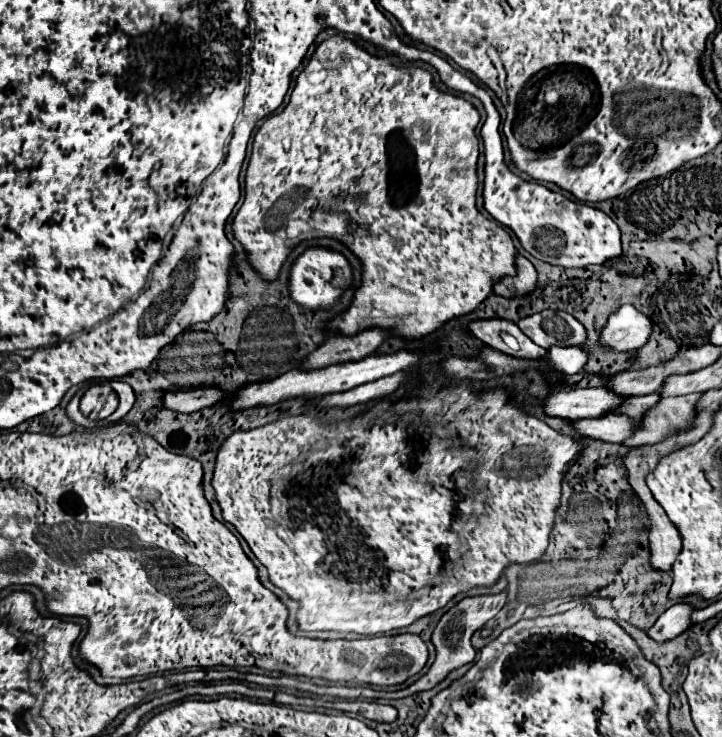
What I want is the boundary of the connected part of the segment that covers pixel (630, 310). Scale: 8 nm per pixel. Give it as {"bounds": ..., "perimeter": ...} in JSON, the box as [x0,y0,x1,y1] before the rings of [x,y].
{"bounds":[600,304,652,352],"perimeter":[[[624,304],[618,312],[614,312],[606,326],[600,332],[600,346],[604,350],[614,352],[630,352],[640,346],[644,346],[644,340],[648,340],[648,334],[652,330],[652,324],[648,316],[640,314],[634,306]]]}

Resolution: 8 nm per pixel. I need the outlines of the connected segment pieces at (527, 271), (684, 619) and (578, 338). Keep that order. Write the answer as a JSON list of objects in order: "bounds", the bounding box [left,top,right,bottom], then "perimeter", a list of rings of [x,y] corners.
[{"bounds":[494,254,536,296],"perimeter":[[[516,254],[516,274],[514,276],[504,276],[494,282],[494,292],[500,296],[522,296],[530,290],[536,288],[536,270],[530,260],[526,260],[522,254]]]},{"bounds":[648,602,696,642],"perimeter":[[[676,602],[656,620],[656,624],[648,630],[648,634],[658,642],[676,638],[692,624],[694,612],[696,612],[696,606],[692,606],[690,602]]]},{"bounds":[518,310,586,346],"perimeter":[[[542,310],[518,322],[518,328],[538,346],[578,346],[586,340],[584,326],[560,310]]]}]

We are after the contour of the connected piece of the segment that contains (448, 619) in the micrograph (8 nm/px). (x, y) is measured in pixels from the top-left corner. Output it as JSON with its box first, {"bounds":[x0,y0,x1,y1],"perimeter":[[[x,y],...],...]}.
{"bounds":[294,590,506,700],"perimeter":[[[502,590],[500,594],[488,594],[488,596],[470,596],[470,598],[462,598],[460,602],[456,602],[448,612],[444,612],[432,632],[432,644],[436,648],[436,660],[430,667],[429,671],[419,678],[415,683],[401,690],[397,691],[382,691],[374,690],[372,688],[352,688],[352,686],[314,686],[310,682],[302,682],[298,678],[294,678],[294,686],[298,686],[300,692],[310,692],[310,694],[318,694],[318,696],[336,696],[336,698],[346,698],[346,700],[356,700],[356,698],[362,698],[365,700],[377,700],[377,699],[401,699],[412,694],[426,691],[434,688],[450,670],[458,668],[458,666],[464,666],[468,662],[472,662],[476,658],[476,652],[470,644],[470,638],[472,634],[482,628],[490,618],[494,618],[500,608],[504,606],[506,602],[506,590]]]}

